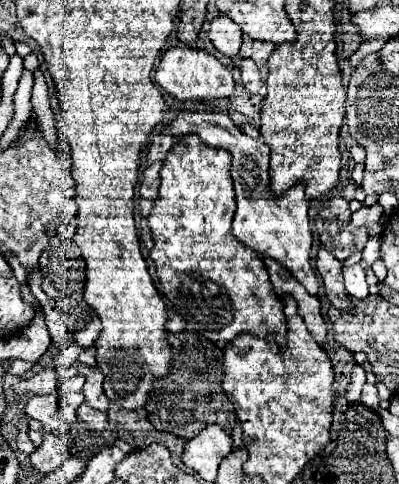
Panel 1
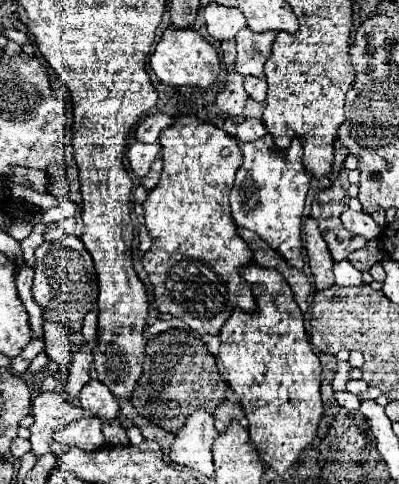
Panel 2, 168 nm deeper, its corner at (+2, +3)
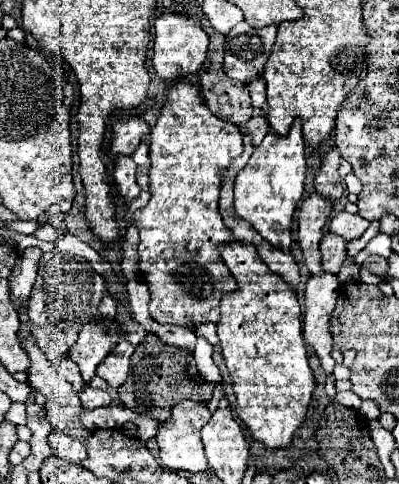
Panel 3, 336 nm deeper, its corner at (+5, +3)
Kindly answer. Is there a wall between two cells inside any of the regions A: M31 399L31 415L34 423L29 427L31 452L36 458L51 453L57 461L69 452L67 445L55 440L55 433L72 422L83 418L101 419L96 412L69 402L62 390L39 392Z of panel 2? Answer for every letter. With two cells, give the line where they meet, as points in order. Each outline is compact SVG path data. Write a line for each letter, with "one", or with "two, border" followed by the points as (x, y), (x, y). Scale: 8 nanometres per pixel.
A: one

